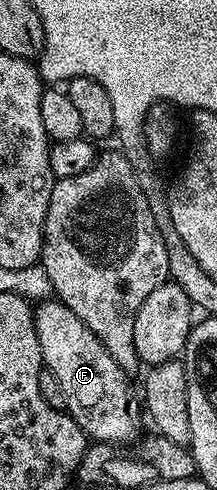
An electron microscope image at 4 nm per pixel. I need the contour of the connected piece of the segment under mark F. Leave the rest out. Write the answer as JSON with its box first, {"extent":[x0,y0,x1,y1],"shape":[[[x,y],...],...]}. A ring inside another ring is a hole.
{"extent":[34,297,137,444],"shape":[[[55,297],[43,300],[35,308],[34,325],[44,366],[58,377],[58,385],[62,385],[62,393],[68,402],[66,410],[83,429],[85,436],[98,443],[131,444],[137,435],[129,372],[123,371],[118,361],[114,361],[106,345],[98,341],[82,317]]]}

